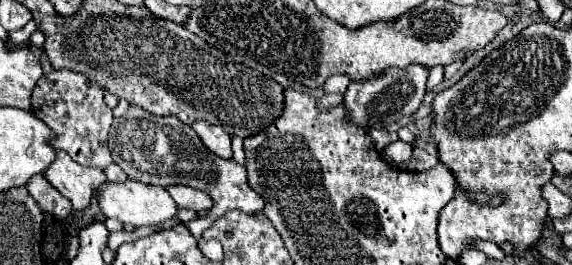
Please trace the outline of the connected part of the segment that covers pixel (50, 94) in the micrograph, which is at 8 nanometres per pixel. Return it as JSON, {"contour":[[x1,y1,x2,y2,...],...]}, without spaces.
{"contour":[[51,70,39,78,31,92,31,112,43,120,55,134,49,144,65,150,77,164,107,168,113,158,107,146,107,134,111,128,111,108,105,104,105,90,89,76,71,70]]}

